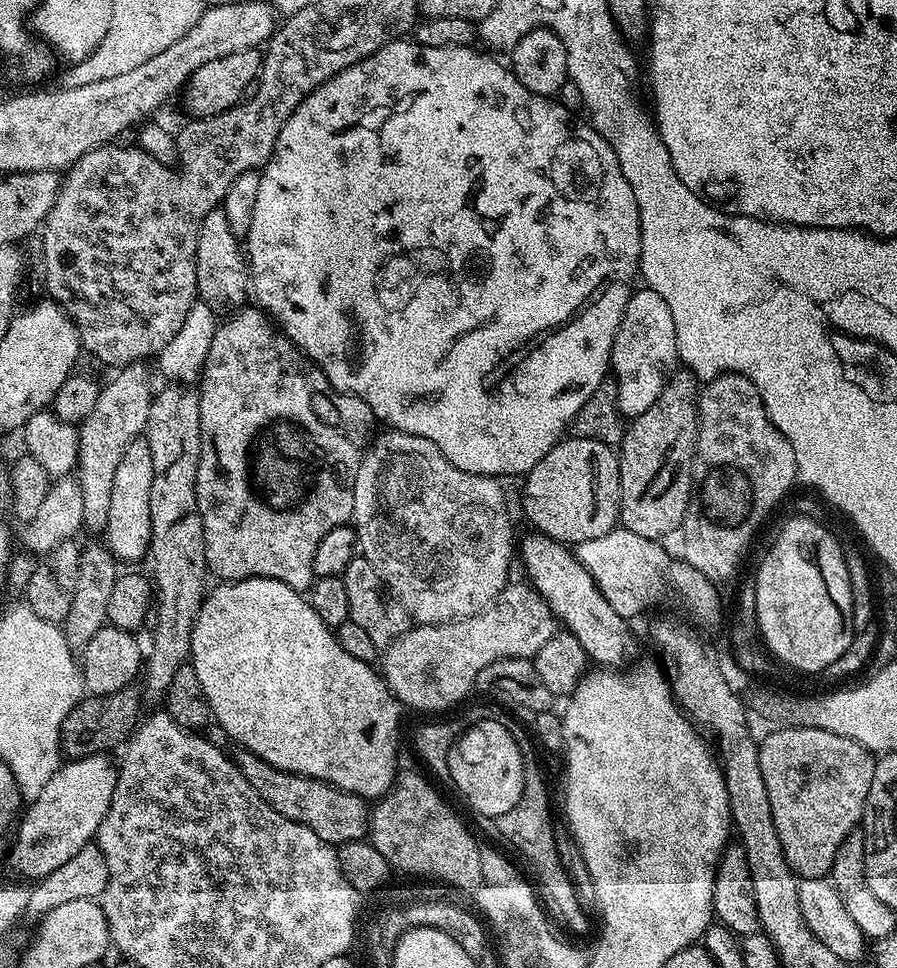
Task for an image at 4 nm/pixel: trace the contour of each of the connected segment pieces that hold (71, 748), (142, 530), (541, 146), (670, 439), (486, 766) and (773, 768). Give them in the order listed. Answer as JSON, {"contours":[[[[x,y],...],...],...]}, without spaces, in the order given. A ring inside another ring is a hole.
{"contours":[[[[120,686],[117,687],[114,694],[106,694],[105,696],[85,695],[80,704],[74,706],[74,710],[70,710],[70,714],[64,723],[62,729],[63,755],[65,757],[73,756],[74,759],[80,760],[83,756],[96,756],[99,752],[110,751],[111,748],[117,747],[116,749],[119,749],[127,741],[130,733],[141,719],[140,696],[142,700],[141,689],[136,686]]],[[[137,438],[126,450],[114,474],[114,490],[110,494],[106,545],[117,561],[145,559],[150,542],[150,482],[154,482],[150,446],[142,438]]],[[[412,38],[393,39],[376,53],[343,69],[309,93],[288,116],[277,141],[274,142],[272,156],[260,172],[258,196],[254,198],[254,218],[250,218],[250,230],[246,237],[246,259],[250,292],[254,300],[256,296],[255,303],[275,321],[279,331],[283,332],[313,364],[317,364],[324,371],[336,391],[347,392],[350,396],[365,400],[372,408],[373,417],[377,421],[385,420],[389,429],[414,434],[418,438],[434,442],[434,446],[438,446],[438,450],[442,450],[444,457],[454,462],[458,470],[493,478],[505,478],[504,476],[520,478],[530,470],[534,470],[534,466],[538,466],[538,462],[542,462],[542,458],[550,454],[552,447],[569,431],[574,414],[582,410],[586,398],[590,398],[590,394],[594,394],[594,390],[598,390],[598,386],[609,375],[614,334],[622,322],[626,302],[634,291],[632,279],[637,279],[640,270],[640,219],[634,190],[630,190],[630,182],[622,178],[622,170],[618,166],[618,158],[610,142],[606,142],[606,138],[598,135],[591,123],[583,119],[576,120],[580,118],[567,112],[559,99],[537,96],[535,92],[522,86],[522,82],[518,82],[518,78],[507,63],[499,64],[496,61],[499,59],[495,55],[484,50],[479,50],[480,52],[475,50],[476,48],[472,46],[439,48],[417,44]]],[[[677,370],[668,377],[666,386],[662,394],[658,394],[658,402],[646,410],[646,414],[638,414],[631,417],[630,423],[624,429],[624,439],[618,445],[618,455],[620,458],[620,518],[619,527],[630,530],[634,534],[642,534],[642,538],[650,538],[659,541],[660,536],[668,536],[672,531],[679,529],[684,523],[684,515],[688,509],[688,503],[692,497],[692,459],[696,453],[696,402],[698,399],[698,381],[693,372],[687,370]]],[[[479,720],[470,725],[453,742],[449,750],[451,787],[464,795],[464,800],[480,816],[495,818],[514,810],[522,798],[524,762],[518,742],[500,720]]],[[[776,726],[765,740],[759,741],[758,766],[766,784],[774,830],[778,832],[786,862],[800,880],[818,880],[831,873],[838,846],[861,823],[866,794],[870,794],[870,782],[874,782],[876,761],[877,757],[858,742],[821,728]]]]}

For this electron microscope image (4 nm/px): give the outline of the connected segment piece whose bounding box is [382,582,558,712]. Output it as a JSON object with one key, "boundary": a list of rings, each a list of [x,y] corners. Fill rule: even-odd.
{"boundary":[[[510,582],[500,593],[498,593],[497,596],[495,596],[492,603],[481,612],[472,612],[469,616],[462,618],[461,620],[454,618],[449,622],[449,624],[422,624],[419,626],[409,627],[406,634],[402,634],[383,649],[382,664],[384,660],[384,668],[382,667],[382,675],[384,683],[388,685],[392,695],[400,701],[401,705],[403,705],[405,709],[417,708],[420,712],[440,712],[443,708],[454,707],[468,691],[471,693],[476,683],[476,679],[478,678],[478,674],[482,670],[486,670],[486,666],[490,666],[490,662],[498,662],[502,658],[518,658],[519,656],[523,656],[525,658],[534,657],[538,654],[538,650],[540,650],[542,646],[546,646],[546,642],[550,642],[550,638],[554,638],[554,634],[557,630],[558,621],[556,619],[556,615],[552,613],[550,606],[546,606],[546,602],[536,593],[536,589],[527,582],[521,582],[521,584]]]}

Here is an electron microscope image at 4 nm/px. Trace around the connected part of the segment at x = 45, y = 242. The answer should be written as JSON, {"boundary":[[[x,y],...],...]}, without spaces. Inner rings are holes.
{"boundary":[[[109,142],[102,147],[96,147],[92,151],[88,151],[78,160],[78,162],[71,165],[63,180],[58,194],[55,199],[54,206],[51,207],[50,214],[44,220],[40,232],[42,238],[42,260],[44,262],[44,280],[48,290],[47,295],[53,299],[64,312],[71,318],[76,332],[79,334],[81,349],[88,353],[90,352],[96,359],[113,368],[121,368],[128,364],[139,363],[157,357],[160,352],[166,348],[168,342],[176,334],[178,334],[179,327],[182,326],[188,315],[190,306],[197,301],[197,234],[196,226],[190,226],[190,216],[174,216],[174,226],[166,226],[172,224],[170,216],[162,216],[162,214],[170,214],[170,212],[158,212],[158,206],[148,206],[148,198],[142,198],[142,194],[150,192],[152,186],[156,186],[158,180],[158,170],[161,164],[154,161],[150,154],[146,154],[139,146],[132,144],[132,146],[118,146],[119,143]],[[148,214],[160,214],[162,218],[150,218]],[[178,222],[188,222],[188,226],[178,224]]]}

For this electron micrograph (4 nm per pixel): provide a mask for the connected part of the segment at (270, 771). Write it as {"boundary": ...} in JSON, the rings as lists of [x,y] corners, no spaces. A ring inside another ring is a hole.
{"boundary":[[[240,750],[237,753],[237,756],[234,756],[234,763],[242,778],[246,778],[246,782],[254,786],[258,798],[262,798],[262,802],[266,802],[274,810],[278,810],[282,818],[290,818],[290,822],[298,822],[309,830],[314,830],[314,834],[318,834],[322,842],[333,846],[362,840],[369,835],[370,808],[365,797],[335,788],[325,780],[283,772],[250,751]]]}

